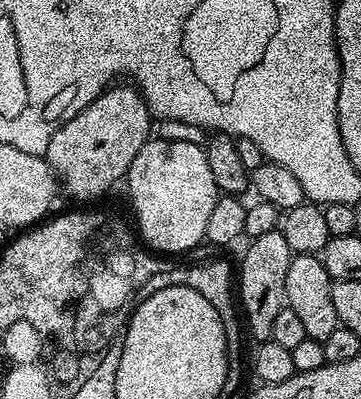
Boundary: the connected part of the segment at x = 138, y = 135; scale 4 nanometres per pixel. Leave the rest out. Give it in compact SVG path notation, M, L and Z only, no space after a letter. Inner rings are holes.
M112 85L91 102L73 121L65 121L53 133L45 152L56 180L75 199L99 199L115 182L126 176L133 157L152 138L153 116L147 101L134 86Z

